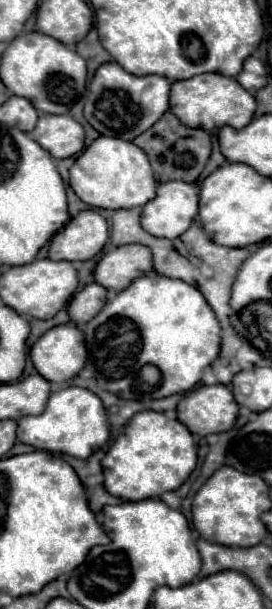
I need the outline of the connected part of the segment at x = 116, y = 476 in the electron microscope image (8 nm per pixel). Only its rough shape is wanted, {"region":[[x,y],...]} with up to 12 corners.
{"region":[[158,411],[130,419],[102,459],[104,487],[160,497],[194,471],[194,439]]}

